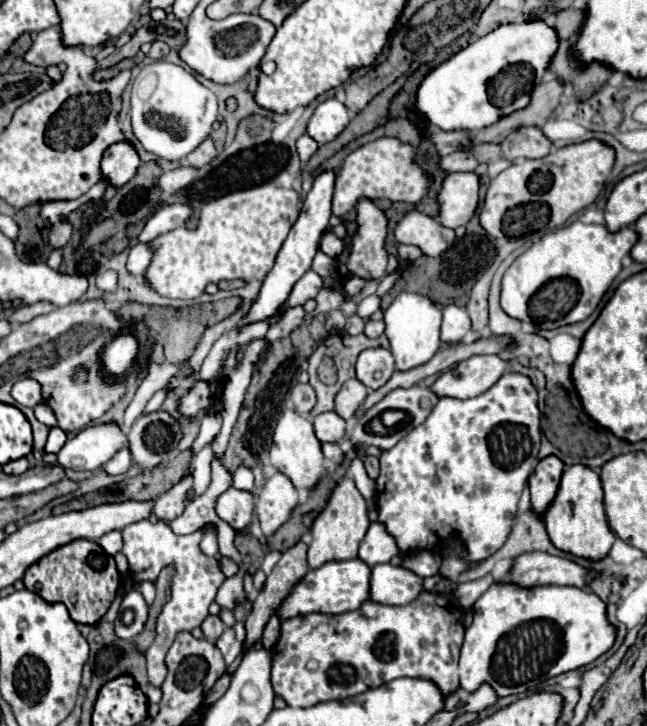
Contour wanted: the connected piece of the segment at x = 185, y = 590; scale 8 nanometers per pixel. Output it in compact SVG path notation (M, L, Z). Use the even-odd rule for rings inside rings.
M185 474L170 490L154 500L153 513L158 518L155 524L151 524L149 520L141 520L141 522L135 522L135 524L129 524L127 528L123 528L123 550L121 552L129 560L129 578L133 578L135 582L143 582L143 580L153 580L155 582L163 566L167 566L167 564L175 566L175 576L171 580L171 600L163 606L163 612L159 614L157 636L155 636L153 644L145 652L147 670L149 670L149 682L153 686L161 686L165 676L167 676L165 654L167 654L167 648L171 648L175 636L179 632L183 632L183 630L191 632L193 628L201 626L201 622L209 616L209 606L215 600L215 594L217 594L219 586L227 578L221 572L219 562L215 558L211 558L211 556L205 556L199 550L199 542L201 542L205 530L215 528L213 524L205 524L197 532L185 534L185 536L177 536L171 530L171 526L169 526L169 522L181 516L187 506L187 503L185 504L185 495L191 488L192 483L193 476Z

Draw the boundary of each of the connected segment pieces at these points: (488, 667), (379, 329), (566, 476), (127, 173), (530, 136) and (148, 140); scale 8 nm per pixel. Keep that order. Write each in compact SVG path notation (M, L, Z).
M493 582L473 604L473 622L461 646L459 680L465 692L489 682L501 698L523 694L547 678L597 660L615 644L615 638L617 628L607 618L607 606L591 590L555 584L519 588Z
M367 320L367 324L365 324L365 334L367 334L369 338L377 338L377 336L381 336L383 332L385 332L385 322L383 322L383 320L379 320L379 322Z
M573 464L565 468L559 490L545 512L545 524L551 542L559 550L567 550L589 560L603 558L617 540L617 536L611 532L611 526L607 524L599 474L593 468L583 468L583 464Z
M123 140L119 144L111 144L111 148L105 150L101 162L101 174L113 186L123 186L135 176L139 164L141 160L137 150L133 148L131 142Z
M527 126L519 128L511 136L507 136L503 142L503 156L509 160L515 158L543 158L553 150L551 140L541 132L541 128Z
M157 60L147 64L133 82L131 122L145 150L163 160L183 160L213 132L213 124L217 122L217 98L181 66Z

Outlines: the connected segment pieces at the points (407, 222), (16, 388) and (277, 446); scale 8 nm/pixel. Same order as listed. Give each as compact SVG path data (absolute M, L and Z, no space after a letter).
M409 212L395 228L395 238L401 244L415 244L423 250L425 256L441 256L455 240L455 230L443 228L439 220L423 214Z
M19 380L13 384L11 388L11 396L21 404L21 406L29 406L29 408L35 408L37 404L43 402L43 396L41 396L41 384L37 380Z
M285 410L285 414L279 418L273 434L273 444L269 450L269 464L285 474L297 490L311 490L319 484L319 480L325 474L325 456L321 450L321 442L315 436L315 430L311 428L311 420L305 416L299 416L295 410Z

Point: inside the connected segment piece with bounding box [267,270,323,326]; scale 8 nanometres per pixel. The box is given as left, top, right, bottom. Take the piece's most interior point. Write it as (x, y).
(307, 286)

